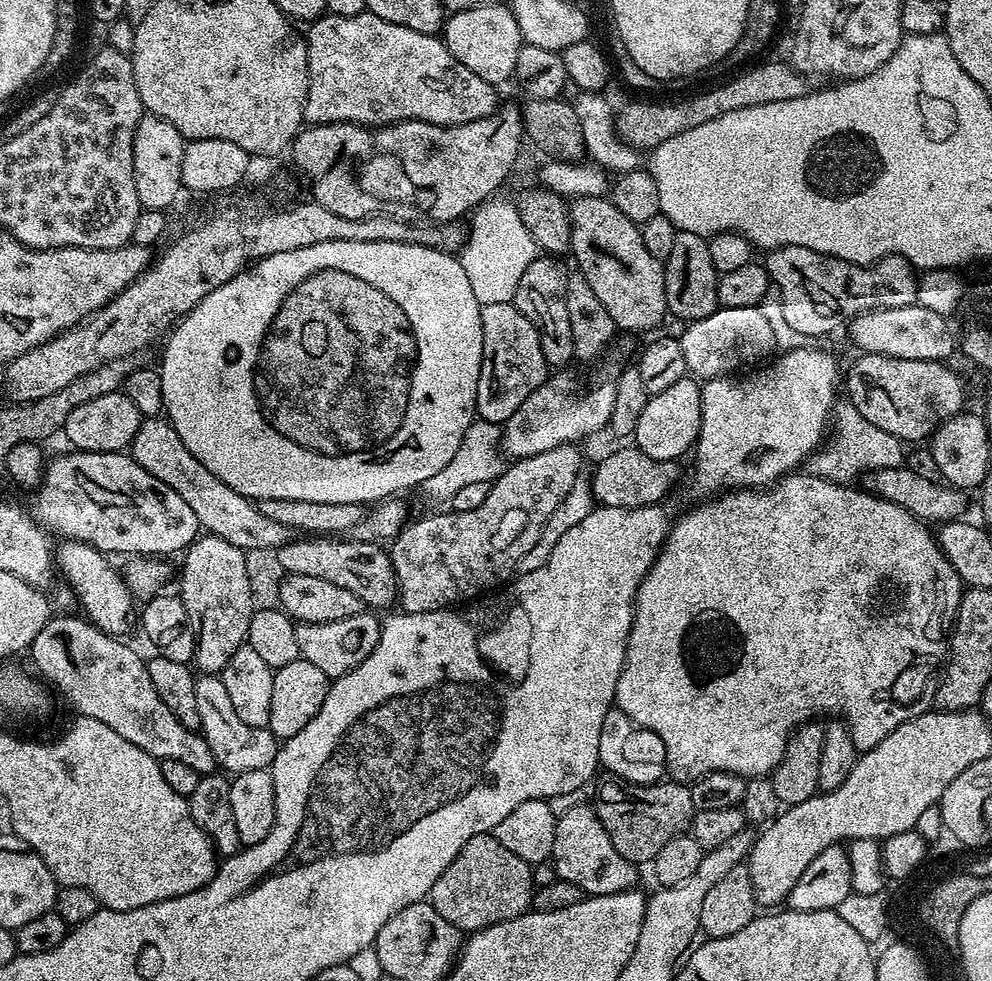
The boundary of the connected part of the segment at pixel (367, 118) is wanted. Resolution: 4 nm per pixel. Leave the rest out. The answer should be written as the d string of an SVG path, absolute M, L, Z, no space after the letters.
M365 10L354 18L325 14L307 25L308 97L304 103L304 119L314 124L367 124L383 126L399 120L421 120L451 126L480 120L496 111L497 89L478 78L474 70L466 70L445 46L439 35L422 34L394 22L386 22Z

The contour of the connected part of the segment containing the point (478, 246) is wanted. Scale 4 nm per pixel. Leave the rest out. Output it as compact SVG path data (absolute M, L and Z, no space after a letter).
M489 198L471 213L472 225L467 225L466 239L458 252L470 290L474 290L474 298L478 298L481 306L494 302L513 303L526 266L530 266L538 255L537 242L523 224L517 205L512 200L500 199Z

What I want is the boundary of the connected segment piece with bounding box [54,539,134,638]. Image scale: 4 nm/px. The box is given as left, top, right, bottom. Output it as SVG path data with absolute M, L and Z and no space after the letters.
M61 539L59 543L60 543L60 548L58 544L58 547L55 549L54 552L54 560L55 563L58 565L59 571L61 568L61 570L64 571L65 576L68 578L68 580L66 580L66 584L67 587L71 588L73 597L75 597L75 599L78 601L78 604L81 604L81 606L84 607L84 609L82 609L83 615L98 630L102 630L106 634L110 634L111 636L115 636L117 638L123 637L125 635L123 632L126 631L127 628L131 626L131 624L134 624L134 612L132 616L132 604L134 605L134 597L131 590L128 589L128 584L127 582L124 581L123 575L121 575L121 573L118 571L118 568L115 568L115 566L112 565L110 561L108 561L111 559L109 559L109 557L105 555L105 553L102 553L99 550L97 550L94 546L90 546L89 544L84 544L81 540Z

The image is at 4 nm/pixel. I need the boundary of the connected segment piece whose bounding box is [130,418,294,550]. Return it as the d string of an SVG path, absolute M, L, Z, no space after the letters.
M141 419L138 434L134 434L130 445L130 455L138 462L138 466L142 466L142 470L154 474L158 482L166 482L174 494L179 494L190 505L190 510L194 510L194 518L198 518L205 533L212 533L243 550L275 550L293 539L292 529L266 518L263 507L257 506L247 496L238 494L238 490L226 486L226 482L210 474L210 470L206 470L206 466L202 466L202 462L198 462L190 450L186 450L182 438L178 438L167 419Z

